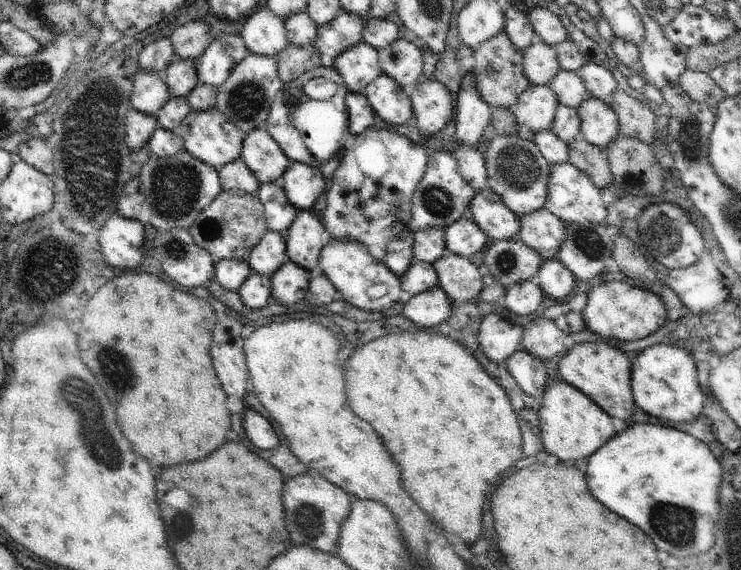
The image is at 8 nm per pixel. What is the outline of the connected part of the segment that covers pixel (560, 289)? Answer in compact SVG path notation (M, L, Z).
M557 257L543 260L533 281L542 288L545 296L559 302L569 298L577 283L576 276Z

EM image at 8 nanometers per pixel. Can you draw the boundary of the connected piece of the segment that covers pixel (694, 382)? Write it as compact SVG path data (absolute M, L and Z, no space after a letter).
M674 343L652 344L636 355L631 369L632 394L638 408L672 422L692 422L698 418L706 395L700 388L695 360L686 348Z

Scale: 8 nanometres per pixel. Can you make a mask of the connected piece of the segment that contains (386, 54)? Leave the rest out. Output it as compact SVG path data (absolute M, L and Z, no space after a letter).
M401 34L390 46L379 50L378 54L383 72L402 87L414 84L420 74L423 74L425 60L422 50L416 44L405 40Z

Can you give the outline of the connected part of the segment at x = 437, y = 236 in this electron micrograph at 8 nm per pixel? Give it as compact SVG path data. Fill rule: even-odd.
M424 228L413 233L414 260L434 264L447 253L444 228Z

